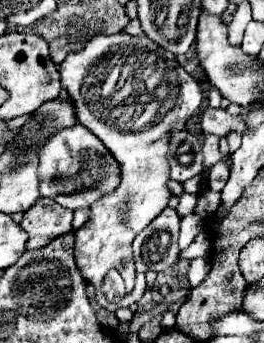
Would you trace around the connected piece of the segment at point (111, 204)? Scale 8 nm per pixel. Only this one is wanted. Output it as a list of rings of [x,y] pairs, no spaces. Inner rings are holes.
[[[125,32],[111,36],[107,34],[93,36],[93,40],[87,42],[83,50],[71,52],[71,56],[67,56],[63,64],[59,64],[59,74],[61,74],[61,86],[73,100],[77,122],[89,128],[113,154],[113,158],[119,164],[119,178],[121,178],[117,190],[97,200],[91,206],[91,218],[87,220],[87,224],[75,232],[77,268],[85,278],[85,282],[89,282],[95,288],[101,288],[103,278],[107,276],[109,270],[119,270],[119,274],[127,282],[127,290],[131,292],[131,288],[135,286],[135,262],[131,244],[135,236],[163,212],[163,208],[169,204],[171,198],[171,190],[167,186],[169,138],[173,132],[185,130],[189,118],[197,112],[197,108],[203,102],[203,92],[201,86],[195,82],[195,78],[179,66],[175,54],[163,50],[147,36],[129,36]]]

